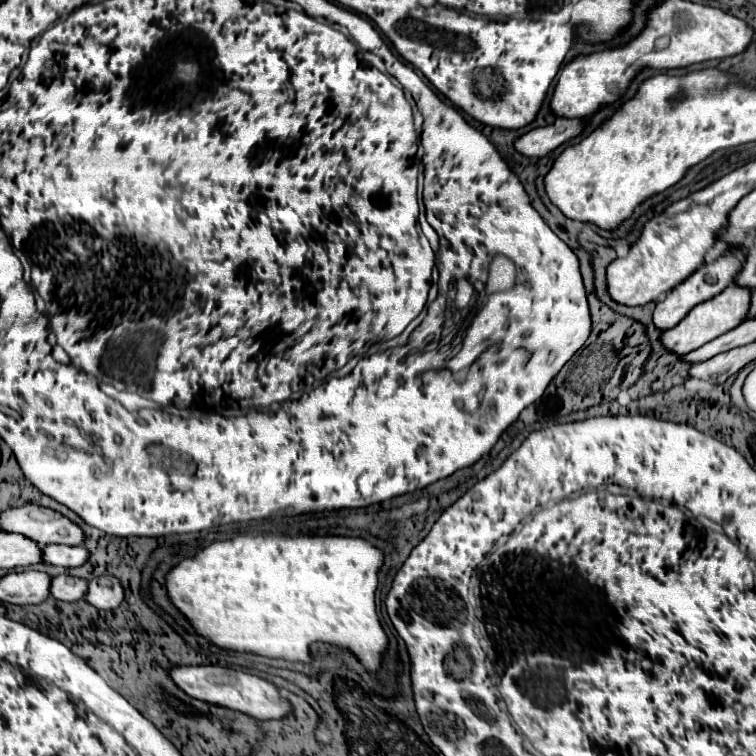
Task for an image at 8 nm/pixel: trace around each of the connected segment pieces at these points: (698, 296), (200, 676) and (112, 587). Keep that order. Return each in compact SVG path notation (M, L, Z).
M736 249L724 251L722 257L718 257L714 263L704 265L702 269L698 269L696 273L692 273L686 281L682 281L680 285L676 285L676 287L664 297L664 301L660 301L660 303L656 305L656 309L654 309L652 321L654 321L656 329L666 331L666 329L670 329L670 327L676 327L676 325L690 313L692 307L696 307L698 303L704 303L704 301L712 299L714 295L722 293L722 291L732 283L732 277L736 275L736 271L742 267L742 263L738 261L736 253L738 253Z
M210 665L210 667L174 667L168 671L168 675L188 697L200 699L204 703L220 705L220 707L226 707L232 711L246 713L258 721L282 719L292 711L290 703L280 695L278 687L274 687L272 683L268 683L256 675L244 673L244 671Z
M104 575L104 577L96 577L96 579L88 581L88 591L86 591L84 599L96 609L112 611L122 603L124 589L116 577Z

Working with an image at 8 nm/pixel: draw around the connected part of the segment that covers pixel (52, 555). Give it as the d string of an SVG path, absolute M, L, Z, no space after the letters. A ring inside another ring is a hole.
M44 545L42 547L42 561L50 565L60 565L60 567L80 567L88 559L88 551L80 547L70 547L70 545Z

